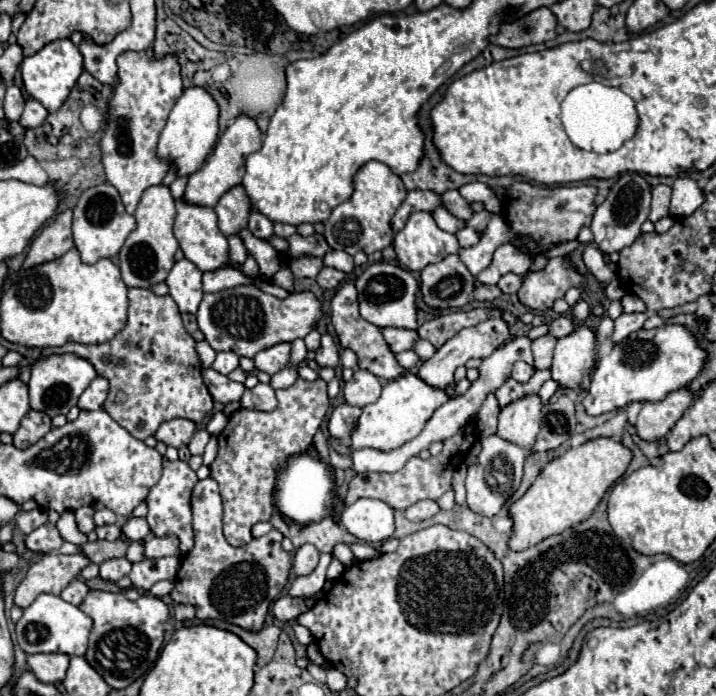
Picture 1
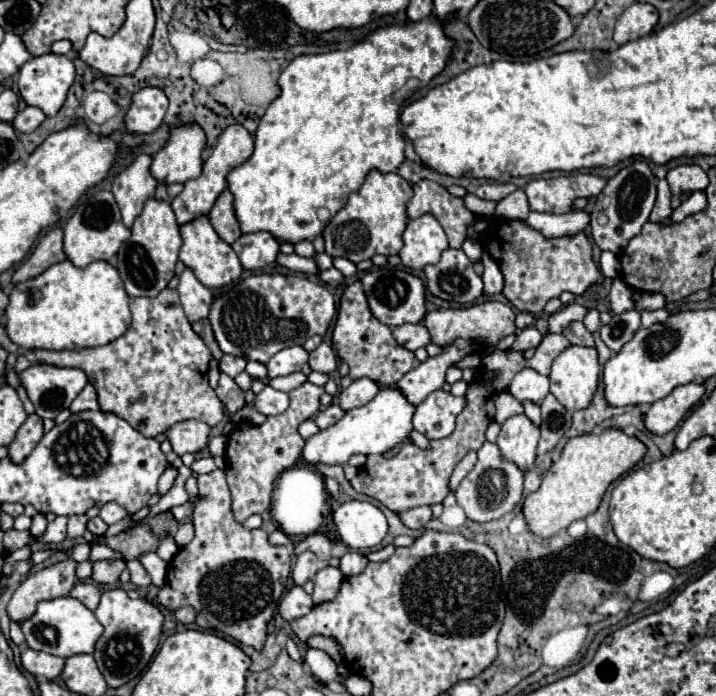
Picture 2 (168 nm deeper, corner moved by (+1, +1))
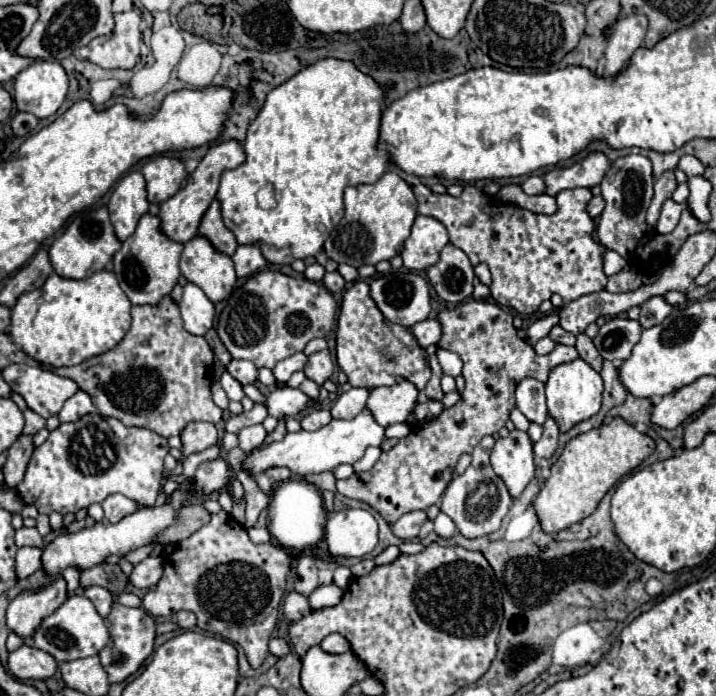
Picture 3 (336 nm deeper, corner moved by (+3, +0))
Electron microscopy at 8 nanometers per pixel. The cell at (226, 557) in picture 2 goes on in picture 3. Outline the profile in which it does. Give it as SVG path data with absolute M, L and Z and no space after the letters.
M219 510L205 526L201 526L201 530L181 540L179 548L171 552L165 562L161 580L153 590L147 592L147 596L143 598L143 606L151 616L171 616L179 610L191 610L197 616L197 626L201 630L239 644L243 650L247 650L251 668L259 668L269 654L267 642L277 622L277 608L285 592L289 564L291 558L285 548L277 544L253 544L247 536L247 530L225 510Z

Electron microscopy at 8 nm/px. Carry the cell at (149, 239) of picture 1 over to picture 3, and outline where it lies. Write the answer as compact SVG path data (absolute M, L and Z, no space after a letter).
M143 214L137 230L123 240L123 246L113 256L113 270L117 274L121 290L127 294L131 304L157 304L167 296L179 278L179 256L183 244L171 240L161 232L161 218L153 214Z

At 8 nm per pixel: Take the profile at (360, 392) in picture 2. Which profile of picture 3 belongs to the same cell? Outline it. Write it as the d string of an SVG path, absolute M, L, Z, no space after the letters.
M351 388L349 392L339 394L335 404L331 406L333 418L355 418L367 406L369 390L367 388Z

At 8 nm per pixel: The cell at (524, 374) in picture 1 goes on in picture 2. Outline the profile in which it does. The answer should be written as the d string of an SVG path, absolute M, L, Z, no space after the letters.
M523 369L515 375L515 379L509 387L509 393L521 403L531 401L535 405L541 405L541 401L549 393L549 379L533 369Z

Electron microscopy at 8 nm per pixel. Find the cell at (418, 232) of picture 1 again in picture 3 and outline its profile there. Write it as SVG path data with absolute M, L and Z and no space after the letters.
M417 216L411 236L401 252L403 266L409 270L427 270L439 260L441 248L449 242L445 226L431 216Z

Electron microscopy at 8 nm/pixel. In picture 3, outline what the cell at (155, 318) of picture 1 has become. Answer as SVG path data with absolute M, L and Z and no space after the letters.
M163 296L159 304L133 306L131 328L125 338L105 354L93 356L77 366L53 368L57 374L73 378L81 390L85 390L103 418L117 418L125 426L141 426L157 432L163 438L177 436L181 430L195 420L217 424L223 418L223 410L211 400L209 384L213 380L213 352L203 336L189 334L183 328L179 306L171 296Z

